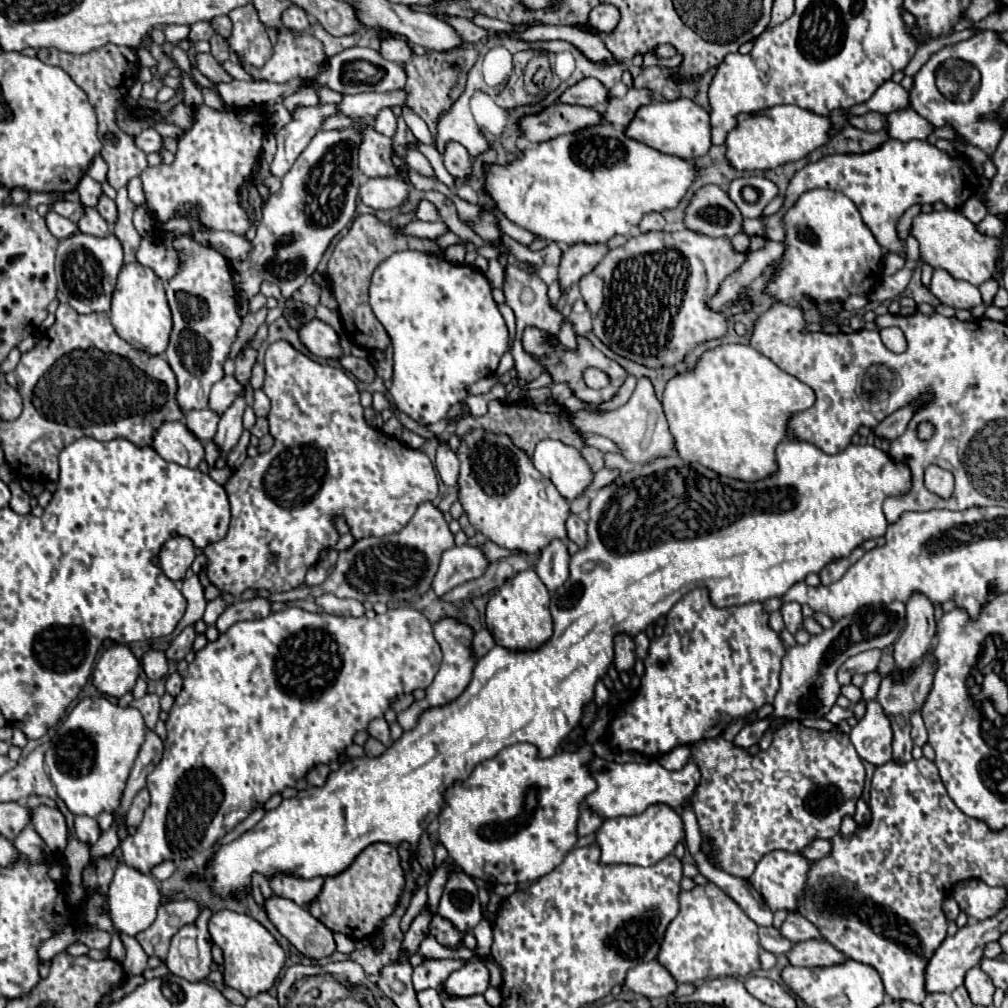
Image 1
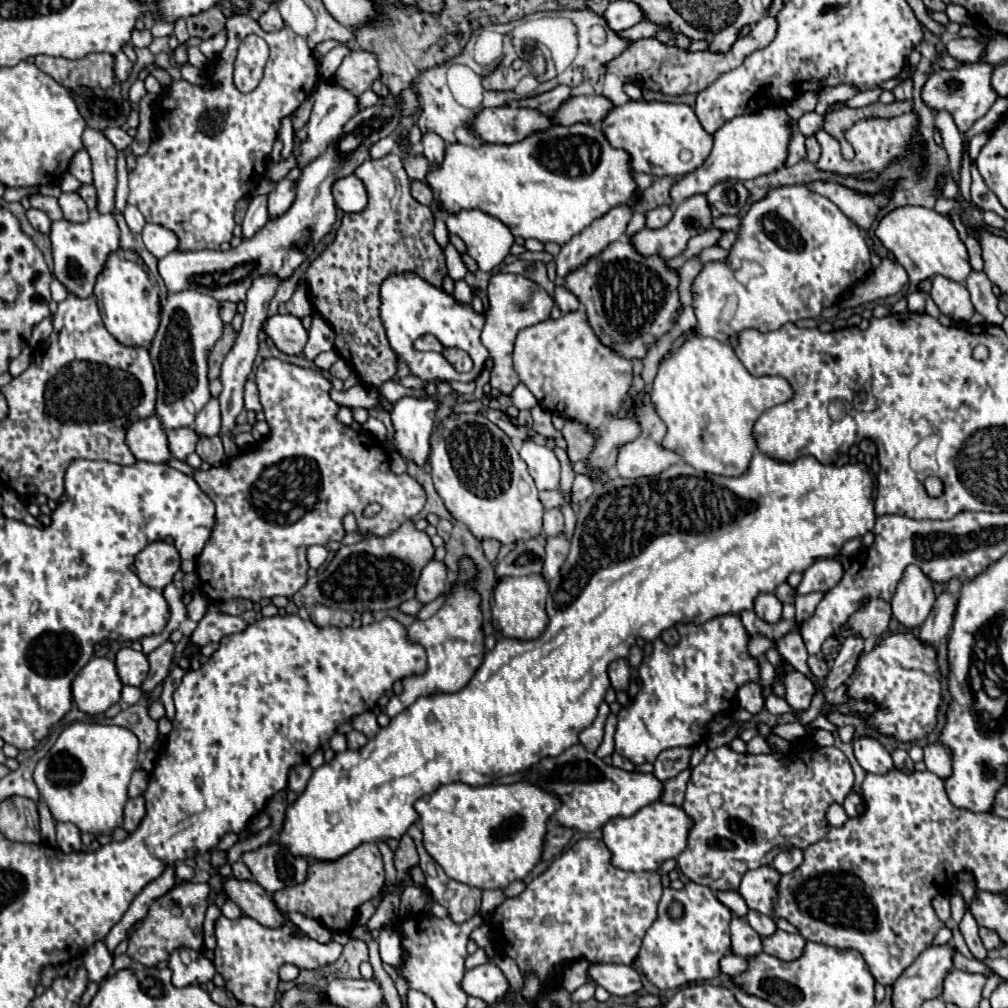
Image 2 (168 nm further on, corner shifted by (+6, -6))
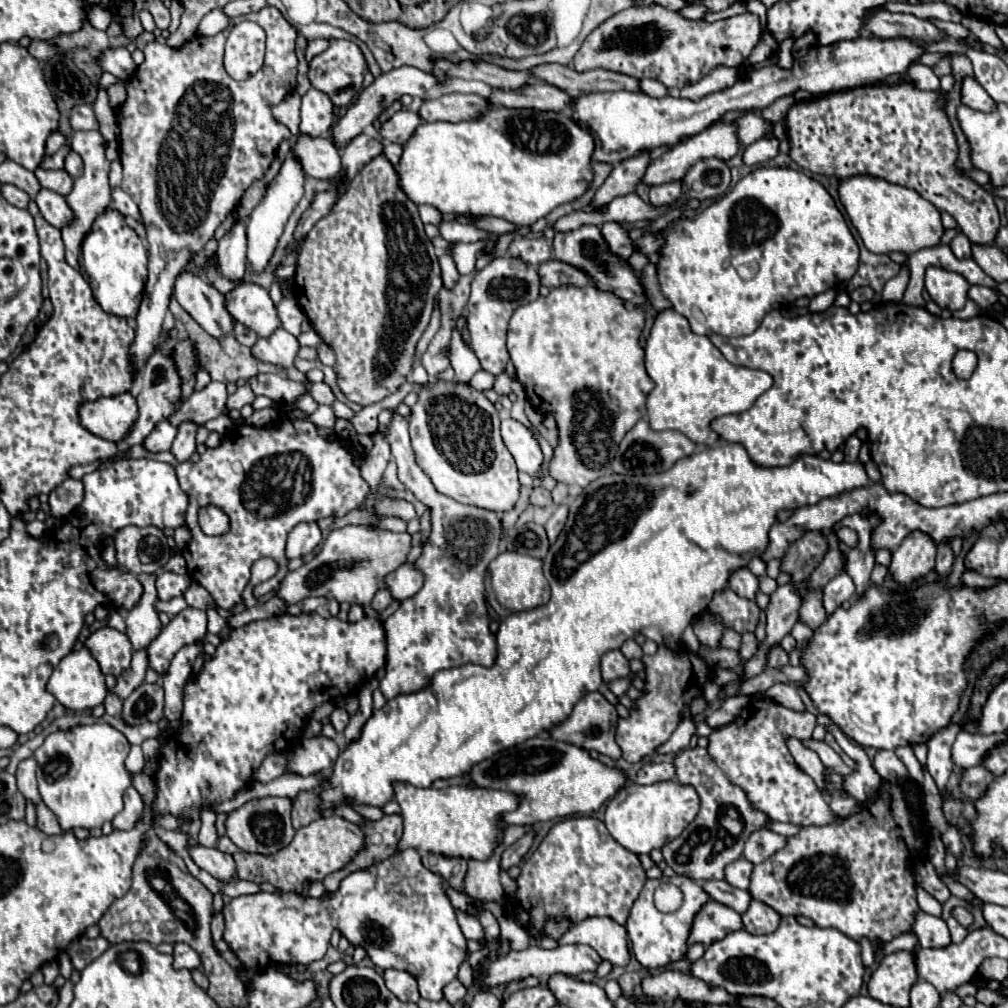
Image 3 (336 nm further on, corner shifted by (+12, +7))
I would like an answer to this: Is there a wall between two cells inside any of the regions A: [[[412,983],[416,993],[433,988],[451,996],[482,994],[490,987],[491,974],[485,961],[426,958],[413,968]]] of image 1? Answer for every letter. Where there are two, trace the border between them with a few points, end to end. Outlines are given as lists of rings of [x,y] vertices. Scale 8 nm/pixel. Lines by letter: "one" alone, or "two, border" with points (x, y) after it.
A: two, border (467, 961), (455, 969), (442, 982), (440, 987), (442, 989)

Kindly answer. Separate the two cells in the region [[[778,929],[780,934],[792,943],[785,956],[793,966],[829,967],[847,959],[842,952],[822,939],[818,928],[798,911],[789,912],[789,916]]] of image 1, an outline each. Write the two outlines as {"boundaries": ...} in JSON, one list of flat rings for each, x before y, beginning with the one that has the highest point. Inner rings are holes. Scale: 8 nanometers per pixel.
{"boundaries":[[[798,911,789,912,778,928,780,934,792,944,801,940,822,938,818,928,800,915]],[[822,938,795,942,785,956,793,966,806,968,829,967,847,959,842,952]]]}

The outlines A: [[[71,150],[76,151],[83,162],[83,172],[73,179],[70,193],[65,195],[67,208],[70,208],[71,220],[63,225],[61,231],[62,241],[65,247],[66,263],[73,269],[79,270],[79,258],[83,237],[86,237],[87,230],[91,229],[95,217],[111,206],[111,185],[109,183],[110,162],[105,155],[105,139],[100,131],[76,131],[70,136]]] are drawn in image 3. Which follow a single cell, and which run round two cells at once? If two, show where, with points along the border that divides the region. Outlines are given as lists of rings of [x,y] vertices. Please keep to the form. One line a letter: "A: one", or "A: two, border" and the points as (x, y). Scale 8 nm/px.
A: one

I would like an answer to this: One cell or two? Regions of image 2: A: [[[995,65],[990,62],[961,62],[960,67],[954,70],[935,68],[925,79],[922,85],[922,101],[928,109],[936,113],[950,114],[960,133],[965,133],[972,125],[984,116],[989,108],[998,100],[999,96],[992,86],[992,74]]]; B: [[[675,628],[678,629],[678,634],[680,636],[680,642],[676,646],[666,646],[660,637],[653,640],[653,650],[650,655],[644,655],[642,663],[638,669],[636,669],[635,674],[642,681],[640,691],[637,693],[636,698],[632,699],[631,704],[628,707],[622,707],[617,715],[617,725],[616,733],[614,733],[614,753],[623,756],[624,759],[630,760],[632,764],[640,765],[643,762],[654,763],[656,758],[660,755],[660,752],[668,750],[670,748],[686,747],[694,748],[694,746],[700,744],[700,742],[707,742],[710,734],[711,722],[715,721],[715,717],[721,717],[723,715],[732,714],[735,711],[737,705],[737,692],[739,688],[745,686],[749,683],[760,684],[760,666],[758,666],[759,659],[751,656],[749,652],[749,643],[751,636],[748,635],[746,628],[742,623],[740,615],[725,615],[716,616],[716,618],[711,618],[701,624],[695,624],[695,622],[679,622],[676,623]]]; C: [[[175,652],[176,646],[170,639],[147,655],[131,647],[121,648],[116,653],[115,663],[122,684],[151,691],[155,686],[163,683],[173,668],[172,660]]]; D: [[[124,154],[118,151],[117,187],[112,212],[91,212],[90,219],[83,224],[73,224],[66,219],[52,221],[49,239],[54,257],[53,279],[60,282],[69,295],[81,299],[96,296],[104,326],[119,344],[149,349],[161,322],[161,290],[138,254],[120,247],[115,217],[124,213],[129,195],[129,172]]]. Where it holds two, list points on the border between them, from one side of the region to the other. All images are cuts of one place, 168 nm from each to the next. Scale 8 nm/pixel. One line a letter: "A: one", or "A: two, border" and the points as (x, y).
A: one
B: one
C: two, border (147, 655), (149, 668), (141, 686)
D: two, border (120, 249), (118, 248), (107, 258), (103, 271), (96, 280), (96, 295)

